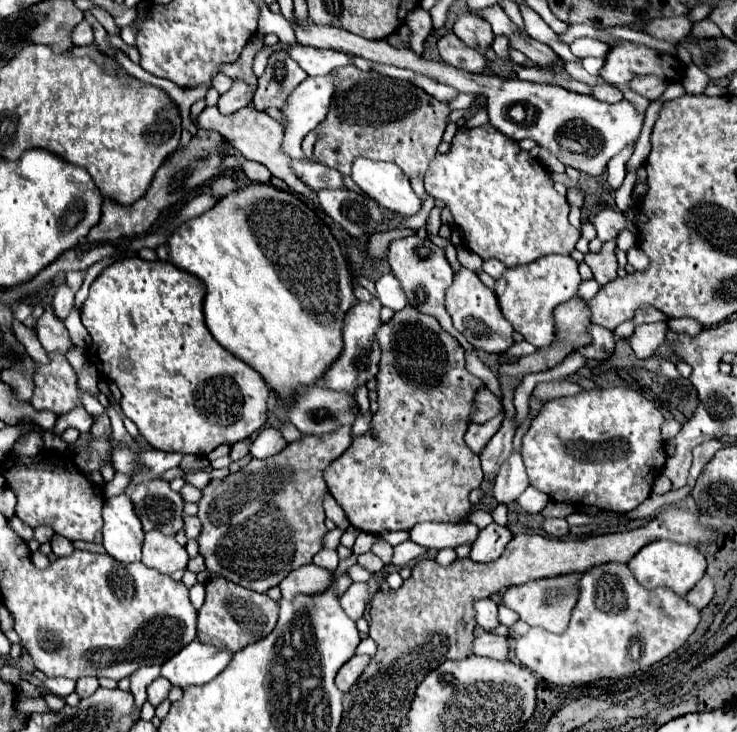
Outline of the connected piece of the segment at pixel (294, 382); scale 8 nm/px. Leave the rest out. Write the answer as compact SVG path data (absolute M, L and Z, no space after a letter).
M251 184L243 190L235 190L227 196L223 196L211 210L203 212L197 218L189 218L187 222L183 222L179 228L175 228L173 236L167 242L169 246L169 258L177 268L187 270L189 274L197 276L199 280L205 282L207 286L207 300L205 300L205 322L209 332L215 336L215 340L229 350L231 354L235 354L239 360L243 360L245 364L249 364L253 370L257 370L263 380L283 398L293 396L297 390L311 386L315 380L323 378L329 364L337 360L337 356L341 354L343 348L343 336L341 336L341 314L345 320L347 310L351 310L357 304L357 298L353 294L353 288L357 286L353 274L351 274L351 266L345 260L343 248L341 244L335 240L335 236L331 234L331 228L327 226L327 222L313 210L313 206L309 206L305 200L301 200L299 196L291 194L291 192L283 192L273 188L271 184Z

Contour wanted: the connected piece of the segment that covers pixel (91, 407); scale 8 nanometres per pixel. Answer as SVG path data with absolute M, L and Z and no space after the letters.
M81 390L81 400L83 400L83 408L89 412L89 414L103 414L105 408L99 404L99 400L95 396L91 396L89 392Z

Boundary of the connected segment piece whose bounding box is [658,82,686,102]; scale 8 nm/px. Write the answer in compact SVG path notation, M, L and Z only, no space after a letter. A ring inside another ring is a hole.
M673 82L668 85L664 94L658 100L665 102L665 101L669 101L681 97L684 94L686 94L686 91L683 85L678 82Z

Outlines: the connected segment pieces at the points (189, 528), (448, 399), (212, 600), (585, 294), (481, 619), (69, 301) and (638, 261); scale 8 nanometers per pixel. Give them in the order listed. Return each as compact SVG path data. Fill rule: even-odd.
M185 516L185 534L187 538L197 538L201 532L201 522L197 516Z
M405 306L403 310L395 312L395 316L385 322L379 332L377 332L377 340L379 340L379 346L381 346L381 370L377 374L377 404L379 404L379 410L373 414L373 420L371 420L371 428L355 438L351 442L351 446L337 458L333 460L327 470L325 470L325 482L329 486L329 492L333 494L333 498L339 502L339 506L345 510L349 522L357 528L357 530L363 530L363 532L371 532L371 534L379 534L381 530L411 530L415 524L419 522L461 522L465 518L465 514L469 514L469 492L479 488L481 482L483 482L483 470L481 470L481 464L479 464L479 456L475 452L471 452L471 448L467 448L463 436L467 432L467 426L471 424L471 412L475 410L473 408L473 398L477 394L479 388L485 386L485 382L477 376L473 376L471 372L467 372L465 368L465 352L461 348L461 344L441 328L441 324L433 318L433 316L427 316L427 314L421 314L417 312L413 306Z
M215 578L205 584L205 604L197 616L197 638L203 644L215 644L215 648L229 648L229 652L237 652L273 632L277 614L279 606L267 594L251 592L235 582Z
M587 280L587 282L583 282L583 284L579 286L577 296L579 296L579 298L583 298L585 302L589 302L589 300L597 294L597 290L599 290L599 284L597 284L595 280Z
M483 598L475 604L475 612L477 612L477 624L481 628L485 628L487 632L491 632L493 628L499 626L499 616L497 616L497 602L493 602L491 598Z
M63 282L63 284L57 288L55 300L53 300L55 316L59 316L61 320L65 320L65 318L67 318L67 314L71 312L71 308L73 308L73 300L75 300L75 294L73 294L73 292L71 292L71 288L67 286L67 282Z
M633 246L629 252L627 252L627 258L629 258L629 264L635 268L635 270L645 270L647 264L649 264L649 258L643 254L643 250L639 246Z

